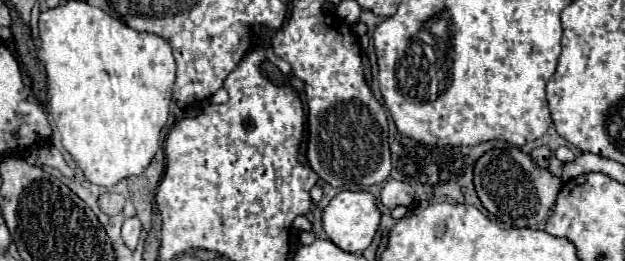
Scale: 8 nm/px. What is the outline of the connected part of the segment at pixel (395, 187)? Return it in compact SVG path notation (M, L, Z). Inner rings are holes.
M386 181L382 185L382 191L380 191L380 201L384 207L388 209L394 209L398 205L412 205L414 203L414 191L412 187L408 187L408 183L402 183L402 181Z

